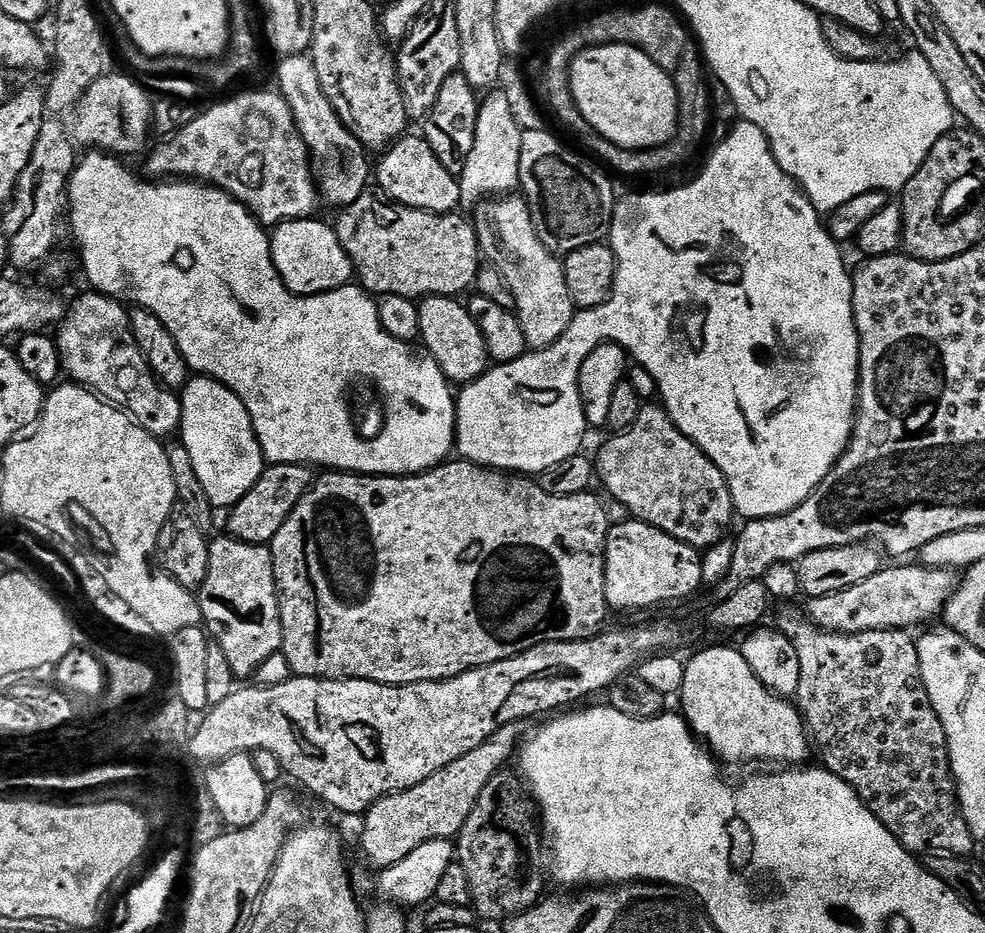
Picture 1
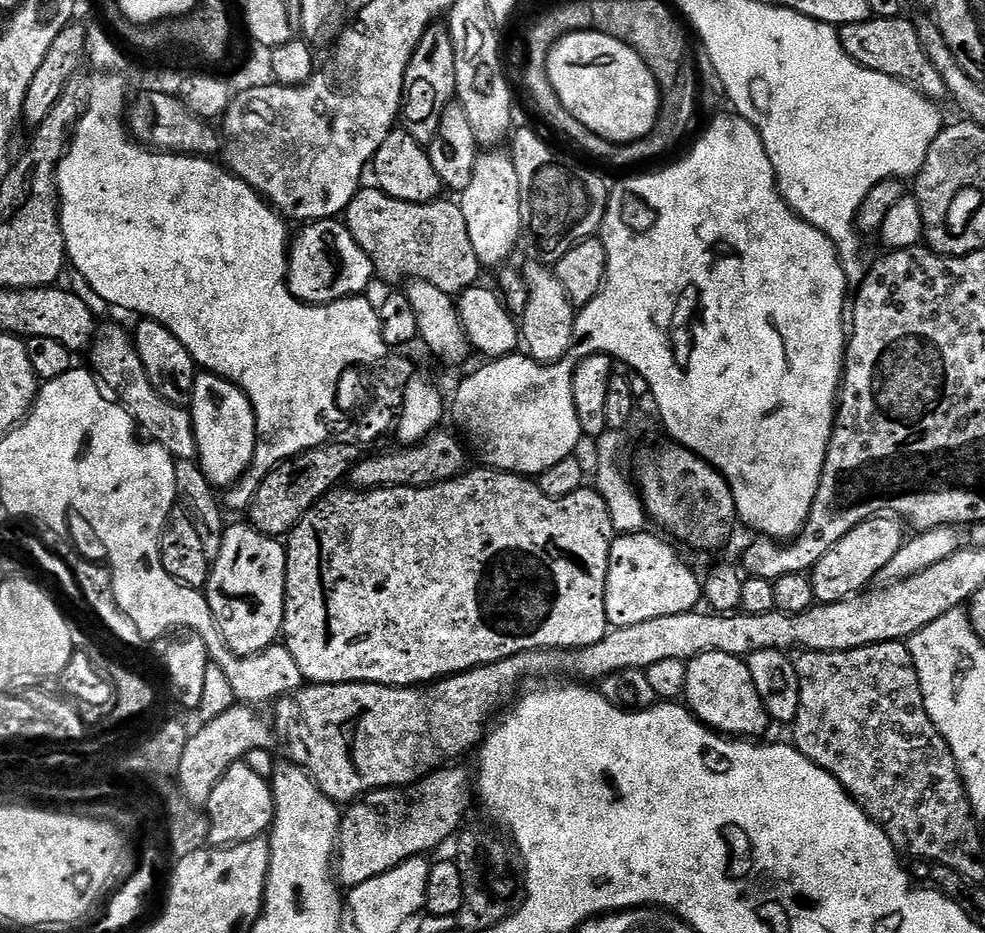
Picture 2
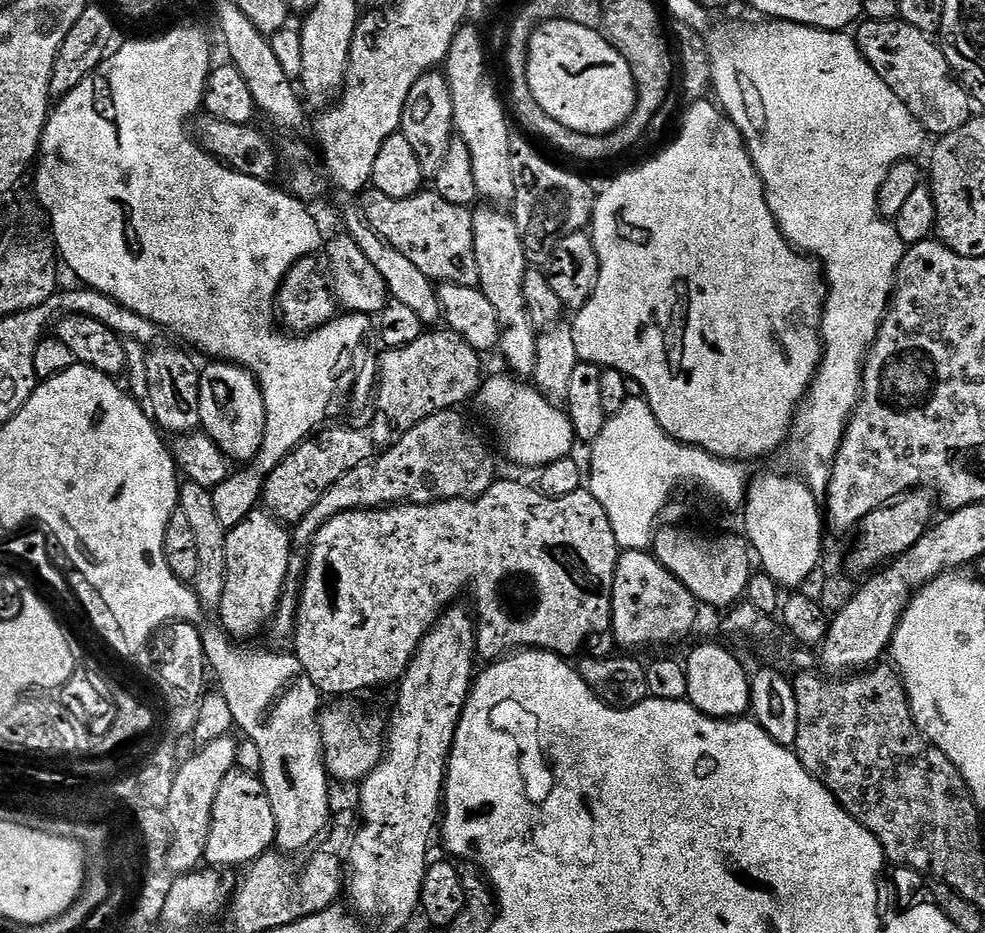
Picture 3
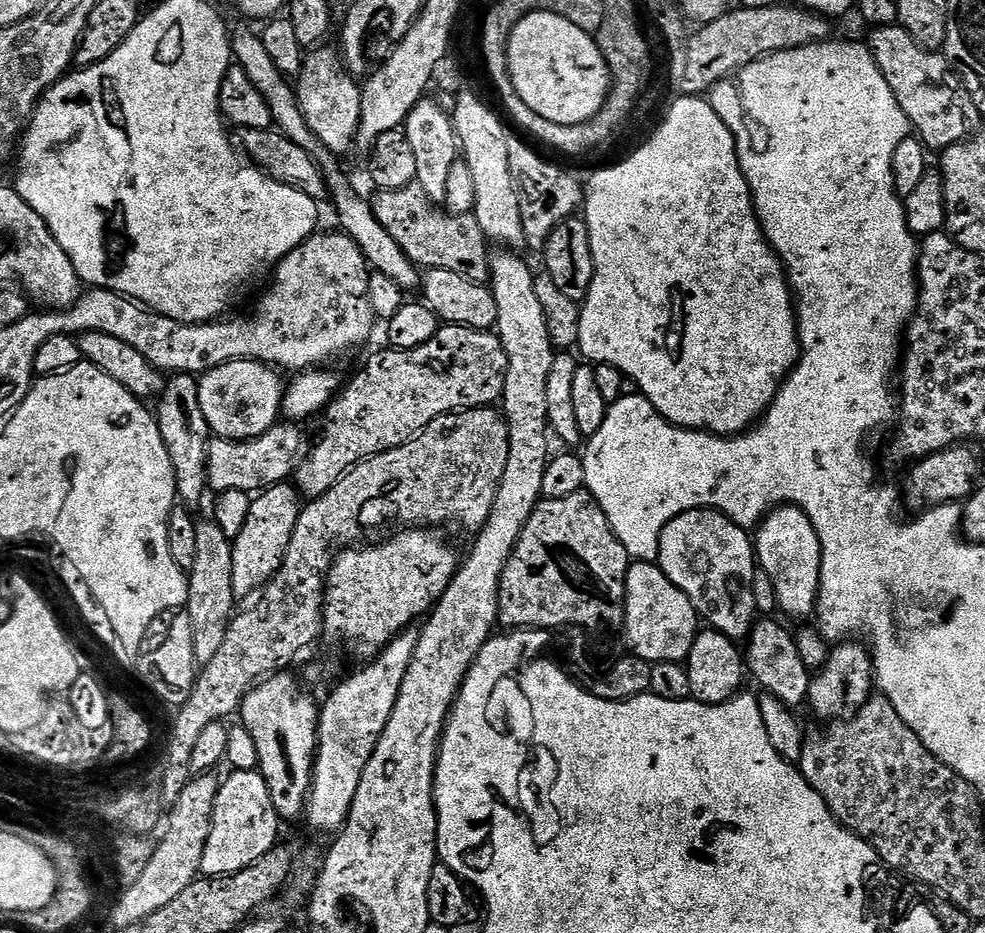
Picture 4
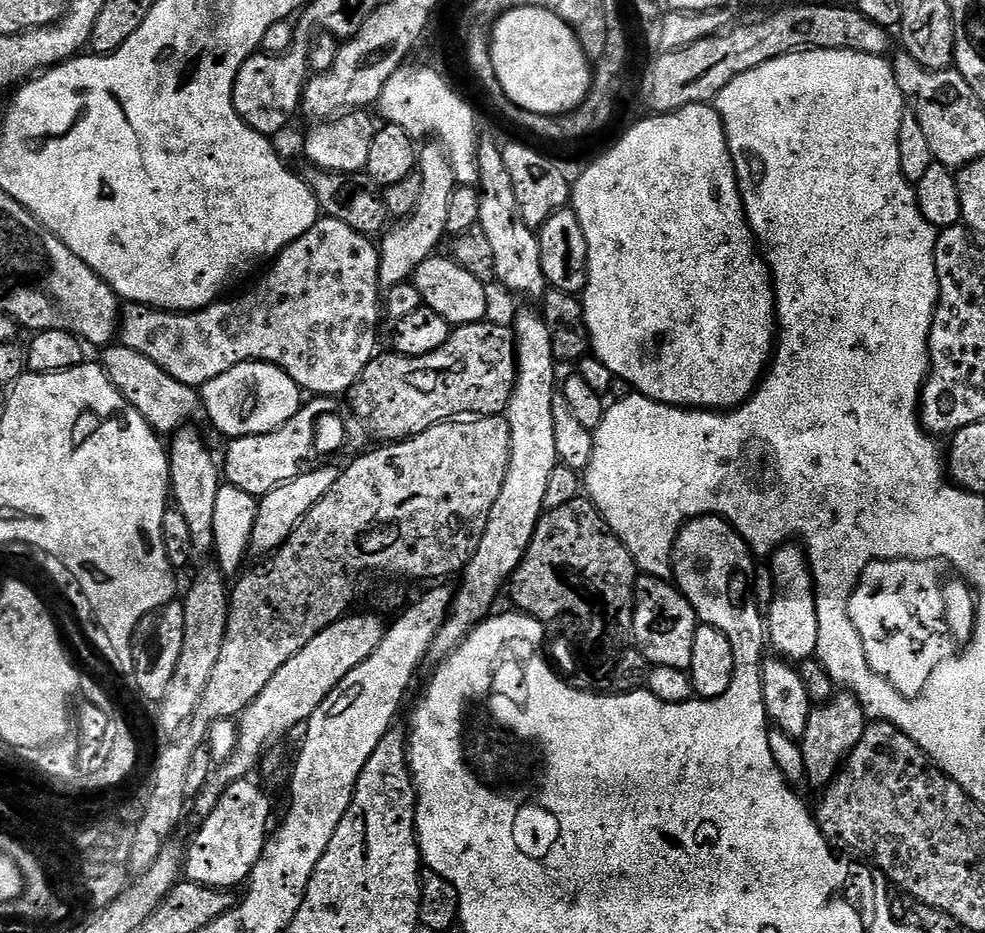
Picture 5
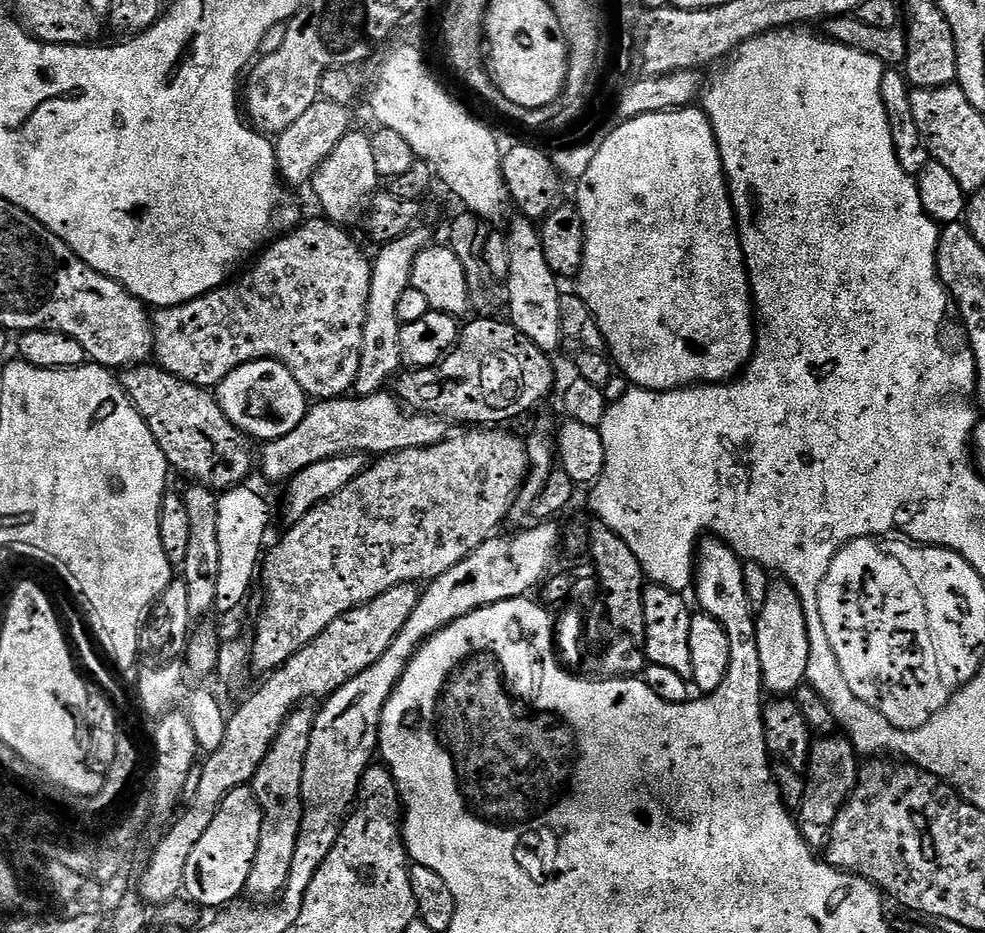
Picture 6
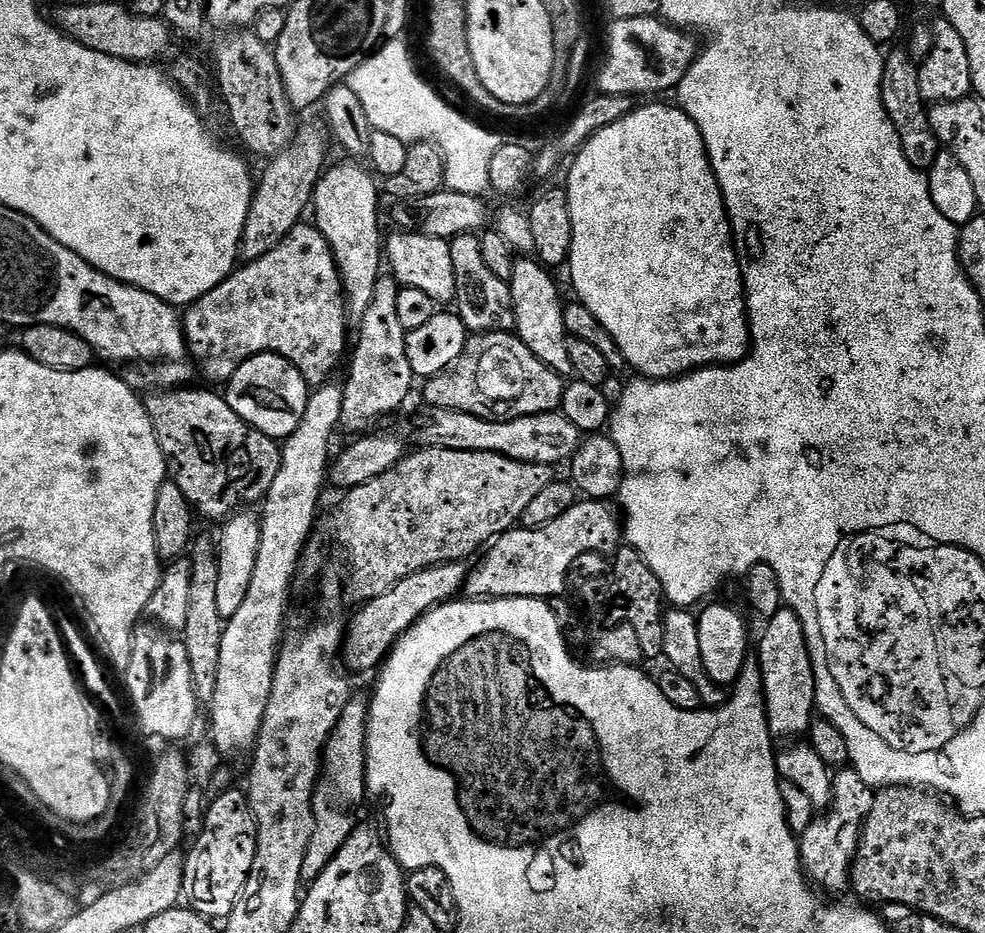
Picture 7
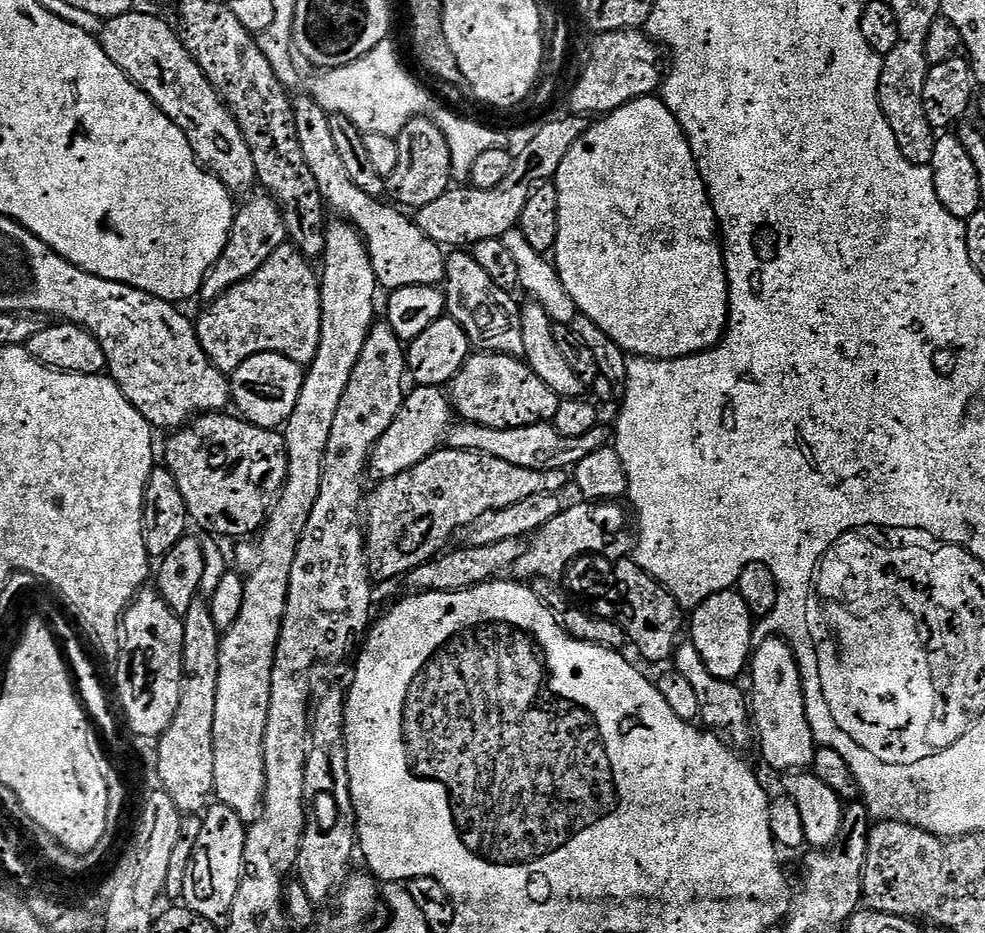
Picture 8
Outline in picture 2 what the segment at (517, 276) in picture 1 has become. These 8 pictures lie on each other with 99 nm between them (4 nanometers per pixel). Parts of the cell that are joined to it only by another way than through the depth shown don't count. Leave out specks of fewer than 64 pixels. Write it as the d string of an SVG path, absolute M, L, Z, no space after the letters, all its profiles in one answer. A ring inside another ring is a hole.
M528 264L523 266L522 275L528 288L525 312L518 320L523 351L540 364L555 364L573 351L577 309L569 302L566 290L562 290L562 282L558 282L555 271L551 267L543 268L540 264Z

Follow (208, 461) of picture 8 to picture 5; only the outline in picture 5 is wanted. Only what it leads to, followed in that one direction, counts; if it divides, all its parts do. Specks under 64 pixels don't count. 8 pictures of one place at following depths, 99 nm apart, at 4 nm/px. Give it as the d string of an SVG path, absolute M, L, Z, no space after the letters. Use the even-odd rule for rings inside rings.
M113 342L103 349L104 360L102 367L108 373L110 382L146 418L146 422L156 431L157 434L174 434L179 428L185 427L188 420L202 408L202 396L199 391L182 382L178 378L170 378L162 366L158 366L146 354L138 354L138 350L130 350L130 346Z

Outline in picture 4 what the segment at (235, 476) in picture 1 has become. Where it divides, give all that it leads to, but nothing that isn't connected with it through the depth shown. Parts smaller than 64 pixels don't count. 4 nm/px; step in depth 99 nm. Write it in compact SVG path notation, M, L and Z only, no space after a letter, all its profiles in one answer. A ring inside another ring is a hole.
M235 360L203 373L200 381L200 405L206 414L209 429L217 437L226 440L253 440L275 428L282 416L285 385L280 384L281 373L275 367L260 363L259 360Z

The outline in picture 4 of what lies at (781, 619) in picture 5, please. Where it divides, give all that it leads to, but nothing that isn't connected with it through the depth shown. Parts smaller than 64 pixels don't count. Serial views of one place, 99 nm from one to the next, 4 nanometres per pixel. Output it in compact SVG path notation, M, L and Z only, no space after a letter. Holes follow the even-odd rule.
M791 506L773 508L755 533L754 547L759 567L774 582L779 611L798 622L807 621L807 616L817 611L820 599L820 539L808 515Z

